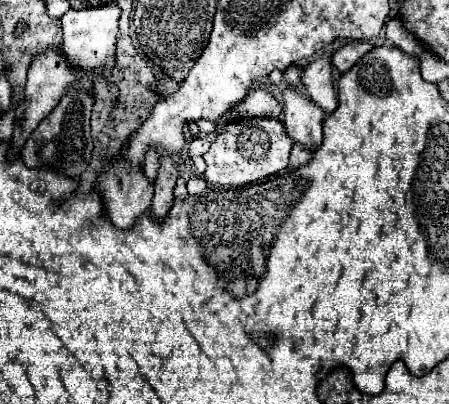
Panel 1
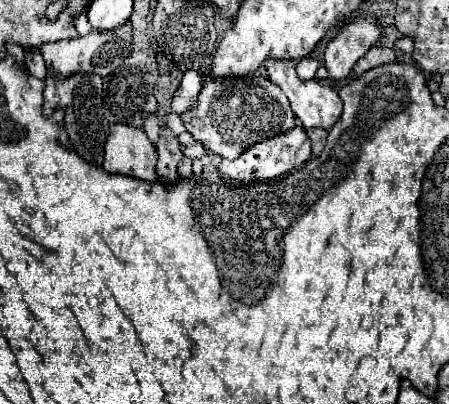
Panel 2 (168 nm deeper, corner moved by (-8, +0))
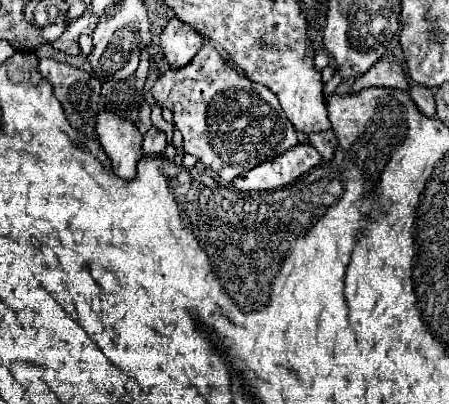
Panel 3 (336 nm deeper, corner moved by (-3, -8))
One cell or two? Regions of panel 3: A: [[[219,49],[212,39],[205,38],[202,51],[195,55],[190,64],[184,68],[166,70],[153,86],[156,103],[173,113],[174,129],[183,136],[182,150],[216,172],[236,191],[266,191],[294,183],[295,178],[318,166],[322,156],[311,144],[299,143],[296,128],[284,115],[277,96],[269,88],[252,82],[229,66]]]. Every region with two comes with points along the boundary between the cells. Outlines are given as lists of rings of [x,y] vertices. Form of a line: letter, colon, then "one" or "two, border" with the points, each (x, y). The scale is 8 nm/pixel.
A: two, border (298, 143), (237, 175), (231, 183)

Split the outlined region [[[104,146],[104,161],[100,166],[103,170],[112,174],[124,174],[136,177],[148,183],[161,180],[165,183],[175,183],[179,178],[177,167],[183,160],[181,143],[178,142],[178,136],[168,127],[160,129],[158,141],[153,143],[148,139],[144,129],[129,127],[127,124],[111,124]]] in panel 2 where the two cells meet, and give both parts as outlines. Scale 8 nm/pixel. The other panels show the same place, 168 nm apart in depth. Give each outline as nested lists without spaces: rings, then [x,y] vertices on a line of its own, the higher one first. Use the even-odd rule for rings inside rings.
[[[111,124],[104,146],[104,161],[100,166],[103,170],[112,174],[124,174],[136,177],[148,183],[159,180],[156,172],[156,163],[158,155],[156,153],[155,143],[148,139],[144,129],[129,127],[127,124]]]
[[[168,127],[160,129],[158,141],[155,142],[156,153],[158,155],[156,172],[161,182],[175,183],[179,178],[177,167],[183,160],[181,143],[178,136]]]

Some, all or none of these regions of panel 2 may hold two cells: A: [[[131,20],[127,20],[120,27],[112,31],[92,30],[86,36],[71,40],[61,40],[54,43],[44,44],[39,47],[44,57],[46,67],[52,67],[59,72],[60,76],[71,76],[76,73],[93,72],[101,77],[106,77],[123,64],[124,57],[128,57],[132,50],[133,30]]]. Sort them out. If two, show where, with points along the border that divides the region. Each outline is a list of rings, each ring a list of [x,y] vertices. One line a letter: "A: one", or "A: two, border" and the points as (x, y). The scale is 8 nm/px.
A: one

